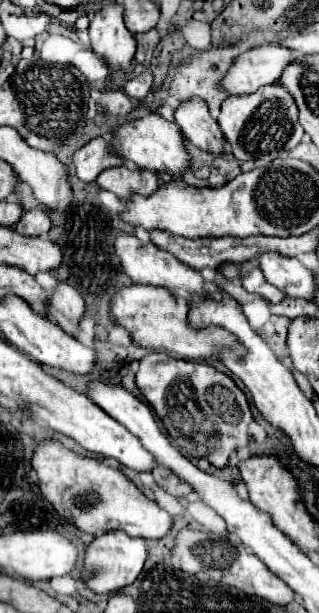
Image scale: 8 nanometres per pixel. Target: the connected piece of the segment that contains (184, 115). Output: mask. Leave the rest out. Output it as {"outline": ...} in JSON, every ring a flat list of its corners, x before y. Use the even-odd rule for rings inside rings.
{"outline":[[189,98,181,102,175,110,175,122,191,144,219,156,223,154,223,134,205,104,207,102,201,98]]}

